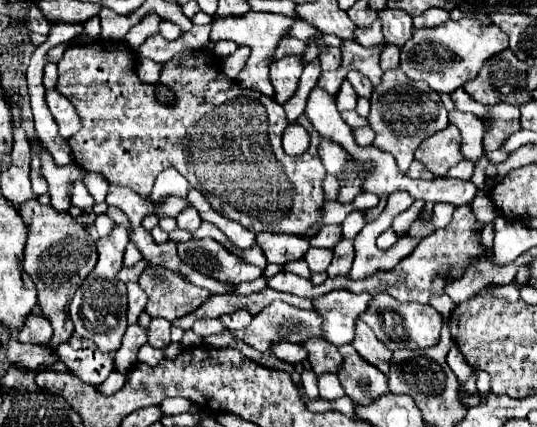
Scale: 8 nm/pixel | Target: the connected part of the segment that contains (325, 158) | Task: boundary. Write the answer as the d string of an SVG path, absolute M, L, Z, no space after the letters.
M327 139L319 142L319 158L329 174L339 180L339 196L337 202L353 202L359 194L363 194L363 178L369 168L363 168L363 162L357 162L343 146Z

